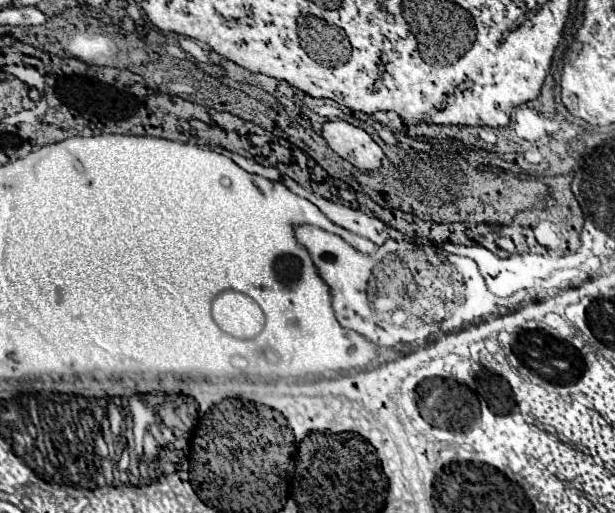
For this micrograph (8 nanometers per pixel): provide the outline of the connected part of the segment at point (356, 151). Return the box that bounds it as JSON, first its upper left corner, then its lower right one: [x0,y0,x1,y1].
[323,120,383,170]

